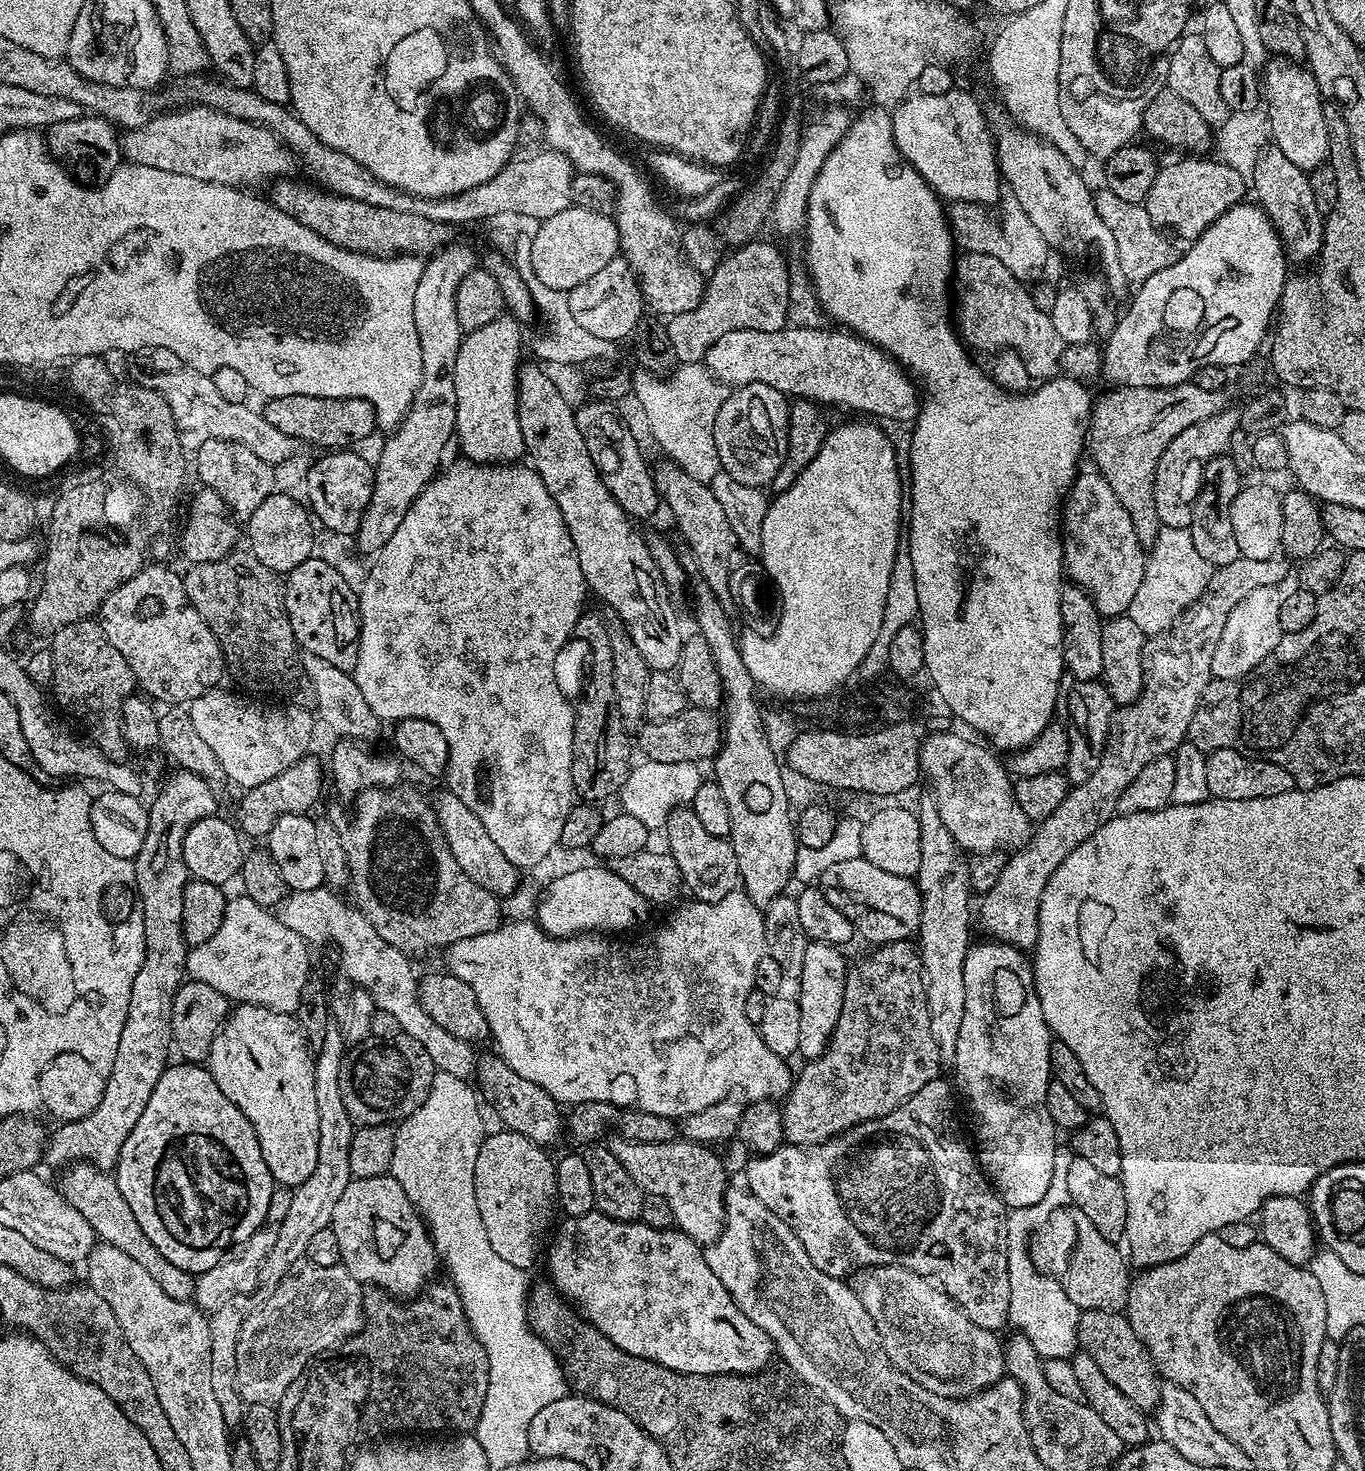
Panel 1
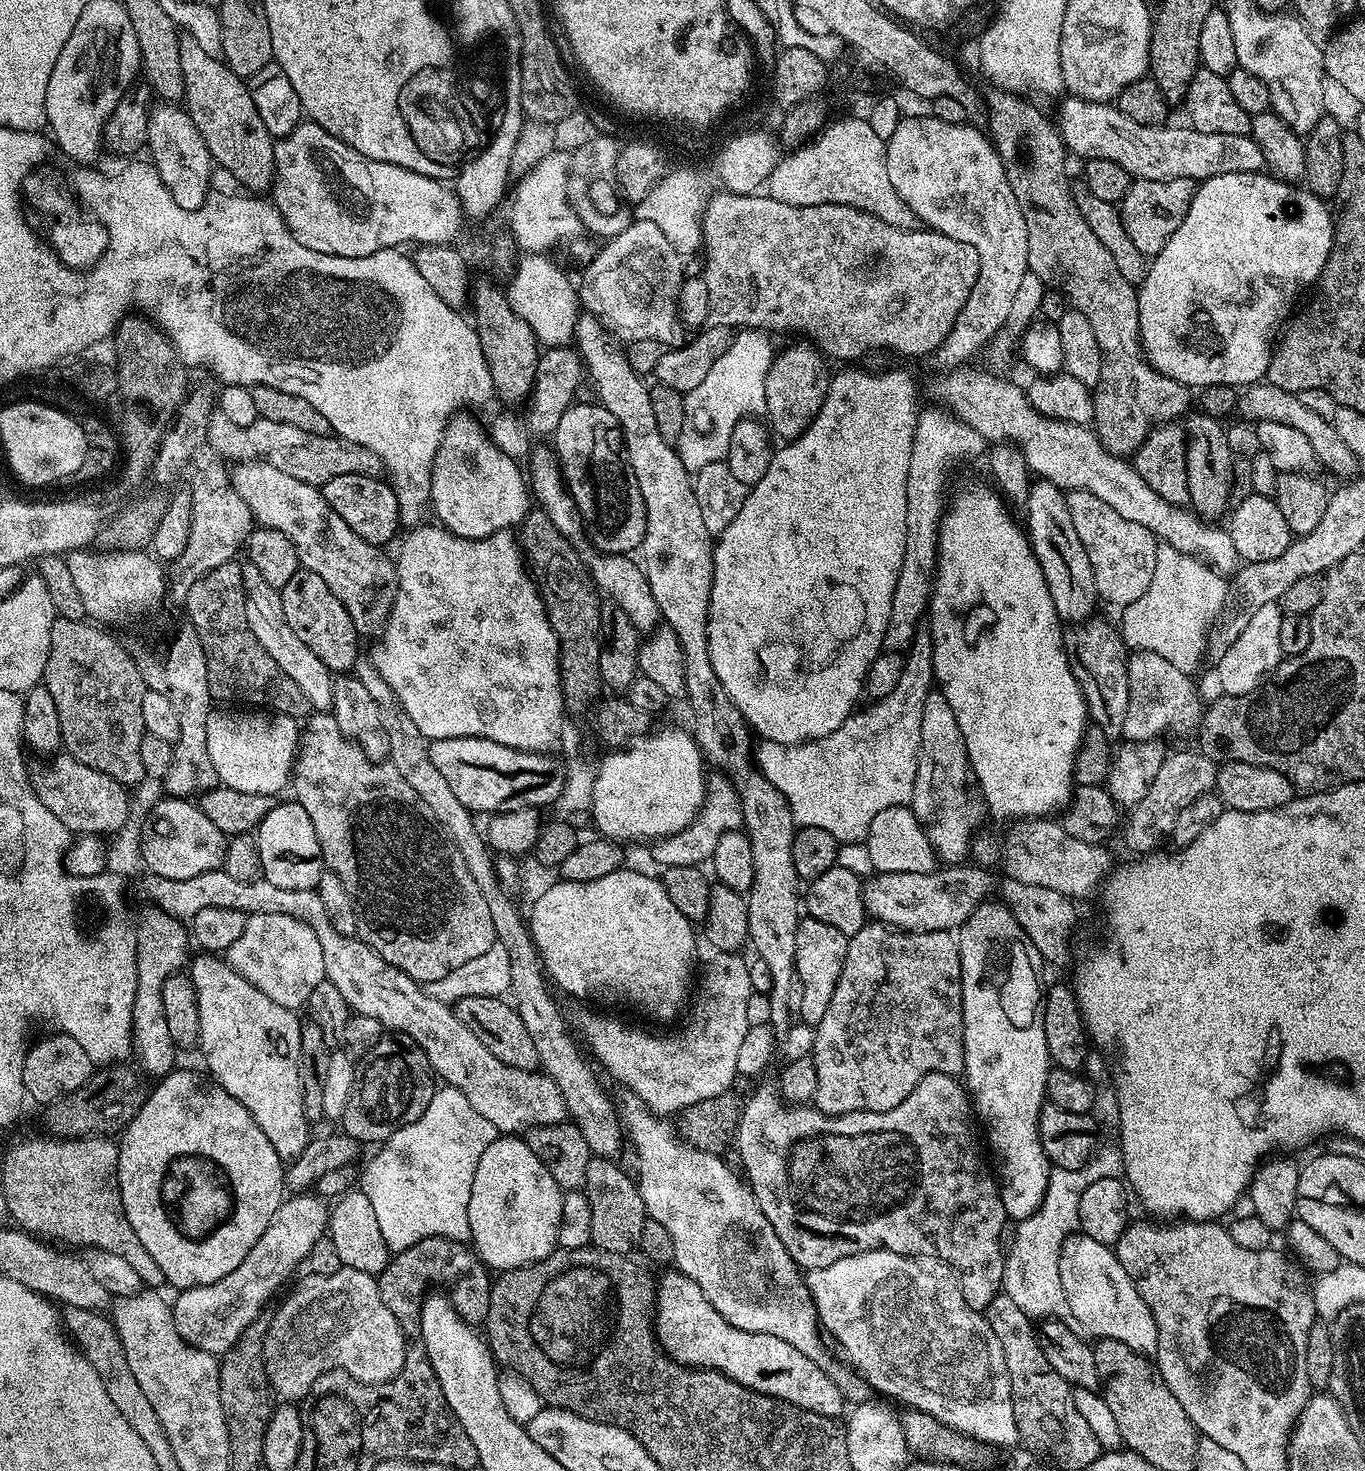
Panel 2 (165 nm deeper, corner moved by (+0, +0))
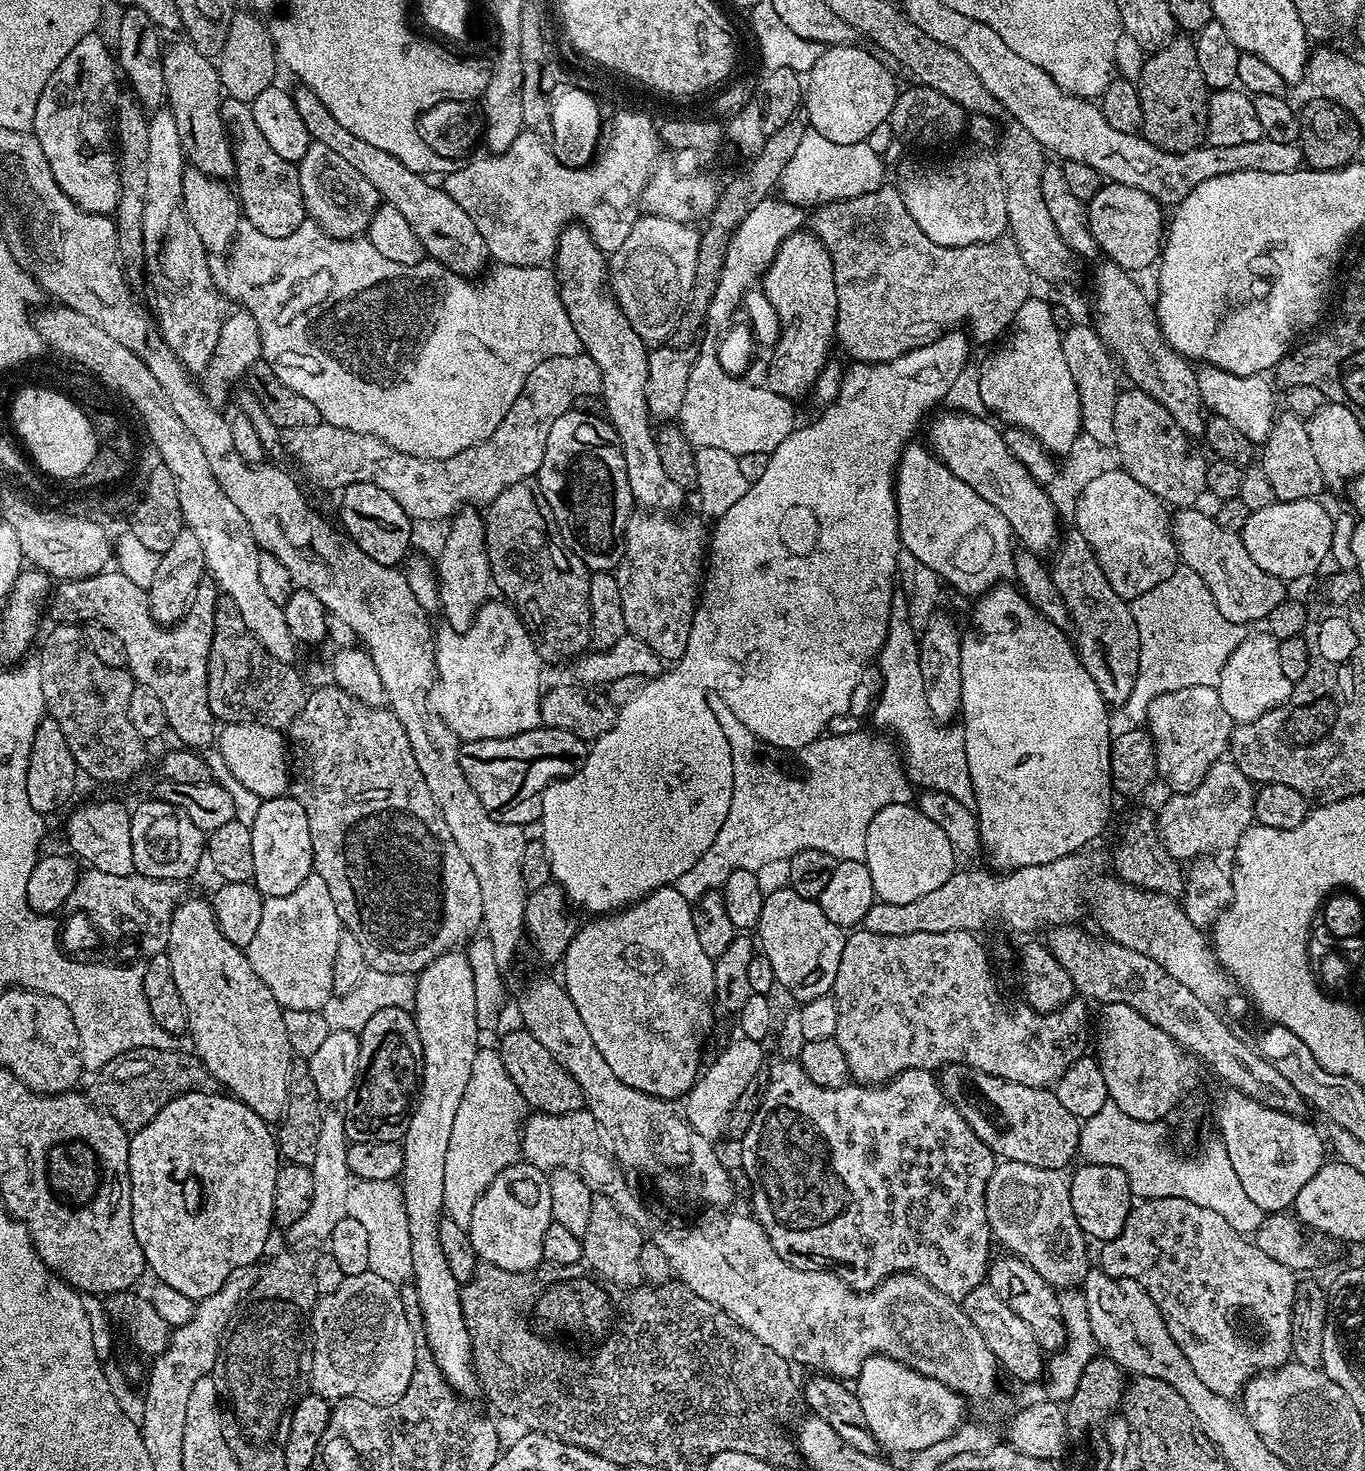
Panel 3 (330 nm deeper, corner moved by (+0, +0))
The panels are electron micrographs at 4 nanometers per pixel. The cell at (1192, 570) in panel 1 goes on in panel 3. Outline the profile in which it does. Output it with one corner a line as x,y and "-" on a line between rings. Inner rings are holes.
1183,566
1177,567
1166,582
1158,582
1154,590
1146,590
1146,594
1136,597
1131,601
1134,622
1138,626
1138,642
1140,643
1140,665
1138,666
1138,678
1134,682
1134,690
1128,701
1122,705
1122,712
1125,712
1133,725
1140,726
1145,723
1146,709
1151,700
1158,698
1168,691
1182,690
1190,686
1217,687
1222,674
1222,666
1238,650
1240,643
1244,641
1245,629
1239,624
1222,618
1206,582
1194,574
1194,570

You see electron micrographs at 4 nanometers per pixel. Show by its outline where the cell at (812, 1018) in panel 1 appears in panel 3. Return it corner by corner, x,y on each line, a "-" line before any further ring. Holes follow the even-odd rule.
787,886
776,888
773,892
769,891
762,902
762,914
754,932
758,937
759,951
766,958
770,958
770,966
774,966
777,985
781,989
784,987
796,999
793,1001
813,1000
831,993
834,978
838,978
838,962
842,962
842,946
846,932
834,922
830,922
826,914
822,914
820,903
810,898
802,898
802,894
798,894

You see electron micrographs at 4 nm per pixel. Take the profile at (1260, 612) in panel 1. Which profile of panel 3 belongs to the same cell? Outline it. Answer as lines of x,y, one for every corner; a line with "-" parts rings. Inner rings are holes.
1260,630
1253,636
1252,633
1245,635
1238,650
1234,650
1226,666
1222,666
1218,689
1226,714
1236,724
1254,722
1262,718
1262,714
1288,701
1288,695
1292,693
1292,684
1286,678
1286,674
1282,674
1282,662
1278,658
1279,645
1280,641
1266,630

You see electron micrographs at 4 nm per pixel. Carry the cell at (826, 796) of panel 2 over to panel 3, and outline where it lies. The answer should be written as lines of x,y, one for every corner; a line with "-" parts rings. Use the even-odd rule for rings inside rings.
848,730
841,731
844,740
834,739
832,734
825,734
819,740
799,749
798,756
804,759
804,780
791,780
772,760
767,760
760,753
762,744
751,734
728,736
728,746
736,755
736,800
733,800
729,819
715,839
715,847
700,864
686,870
678,878
674,887
682,898
695,902
708,892
723,889
726,878
734,870
750,870
759,873
760,868
771,864
786,862
802,850
822,850
836,861
864,860
866,858
866,830
874,822
874,814
890,806
888,796
892,796
892,772
876,768
884,764
880,752
868,752
864,744
852,744
848,740
-
856,784
864,784
860,792
852,792
-
876,784
884,784
884,792
876,792
-
756,804
756,824
754,832
748,832
748,846
740,844
742,838
736,834
736,816
744,808

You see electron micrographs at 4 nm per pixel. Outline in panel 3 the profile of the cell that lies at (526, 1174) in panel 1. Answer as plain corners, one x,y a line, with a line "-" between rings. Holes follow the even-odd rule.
517,1162
503,1168
494,1182
488,1184
476,1203
467,1230
477,1257
483,1263
511,1272
525,1272
541,1267
544,1259
542,1236
553,1223
550,1186
545,1169

